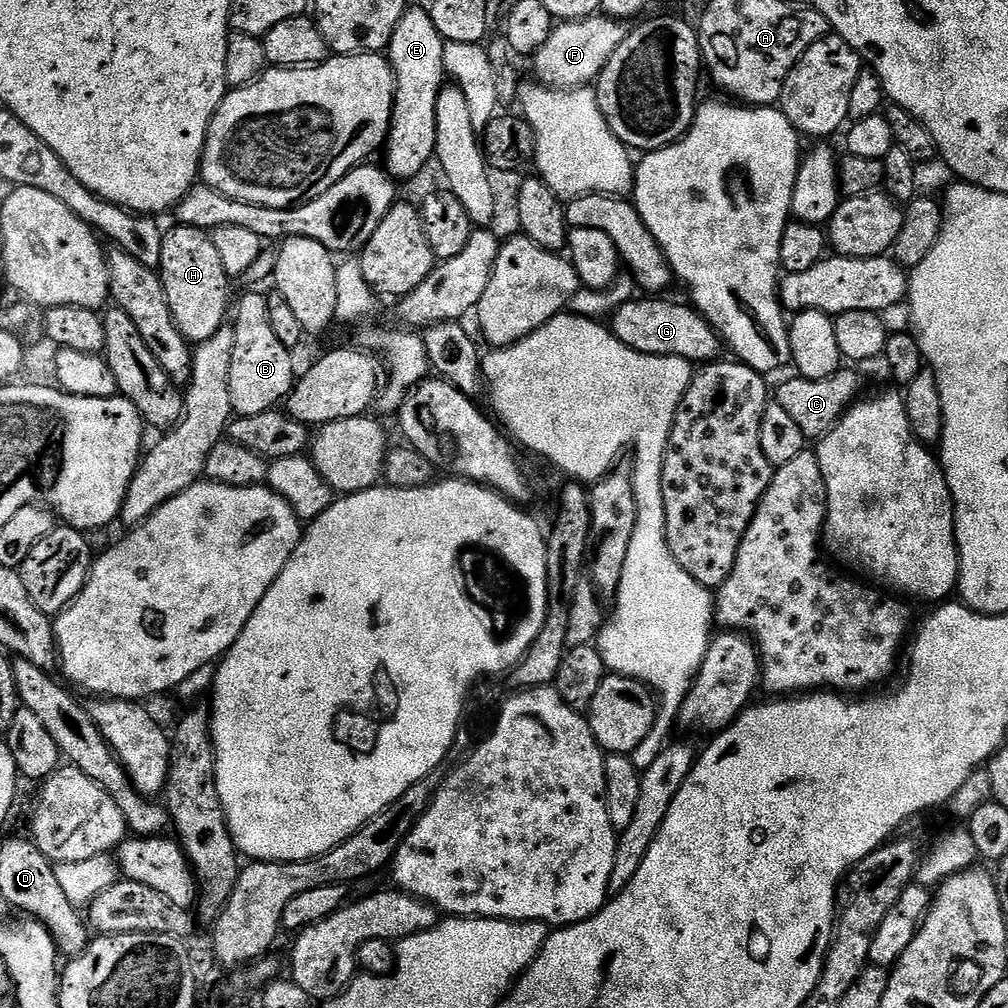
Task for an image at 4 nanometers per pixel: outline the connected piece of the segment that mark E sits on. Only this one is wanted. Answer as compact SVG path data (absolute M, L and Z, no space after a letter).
M424 6L409 7L388 43L386 56L396 73L396 107L382 157L393 181L412 180L428 163L433 163L436 154L438 94L446 87L445 43L445 38L432 21L429 9Z

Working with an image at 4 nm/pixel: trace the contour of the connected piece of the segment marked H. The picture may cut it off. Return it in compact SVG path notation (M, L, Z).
M185 224L169 227L164 233L158 271L176 328L196 346L214 338L218 330L225 327L227 320L224 319L227 316L229 319L228 299L232 288L228 285L230 277L226 266L222 266L222 254L218 254L218 246L214 246L211 235Z

